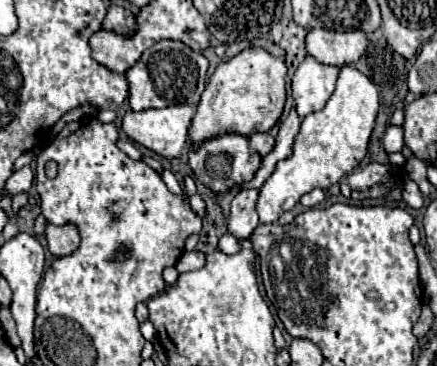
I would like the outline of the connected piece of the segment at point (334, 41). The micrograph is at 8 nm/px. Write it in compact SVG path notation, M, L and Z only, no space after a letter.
M310 29L306 35L306 51L326 65L350 65L366 51L368 39L364 31L336 33L330 29Z

